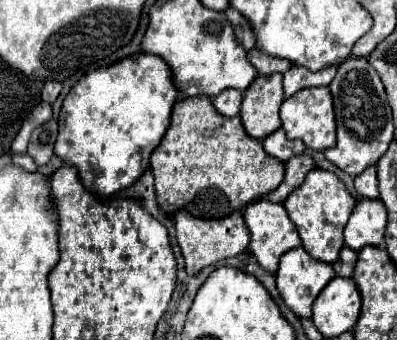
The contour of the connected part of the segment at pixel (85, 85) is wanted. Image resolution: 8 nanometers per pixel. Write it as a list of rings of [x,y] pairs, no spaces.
[[[132,54],[106,68],[84,74],[64,98],[60,134],[54,154],[74,166],[82,184],[102,196],[130,188],[150,166],[150,154],[170,126],[170,112],[178,98],[168,66],[160,56]]]

